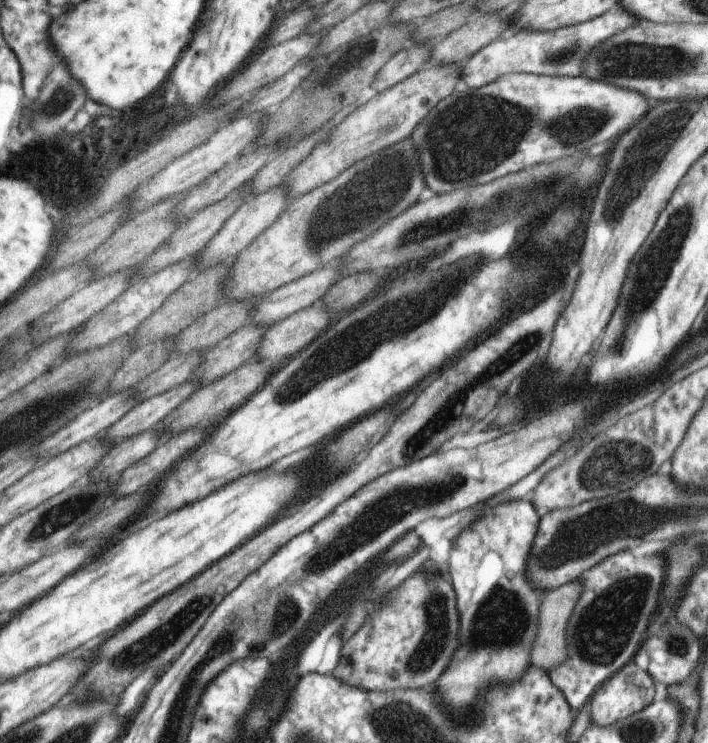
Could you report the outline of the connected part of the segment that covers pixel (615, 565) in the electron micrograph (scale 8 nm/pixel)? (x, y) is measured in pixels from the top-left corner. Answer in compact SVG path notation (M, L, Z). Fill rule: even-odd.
M624 550L596 562L577 580L581 590L564 632L566 655L547 672L573 710L583 708L592 694L638 652L647 620L657 604L663 580L663 558L659 554L641 557Z

